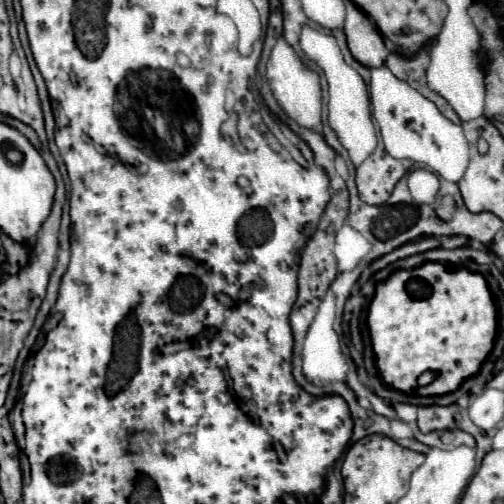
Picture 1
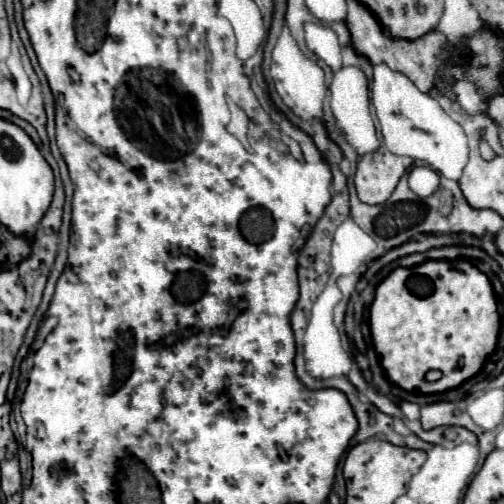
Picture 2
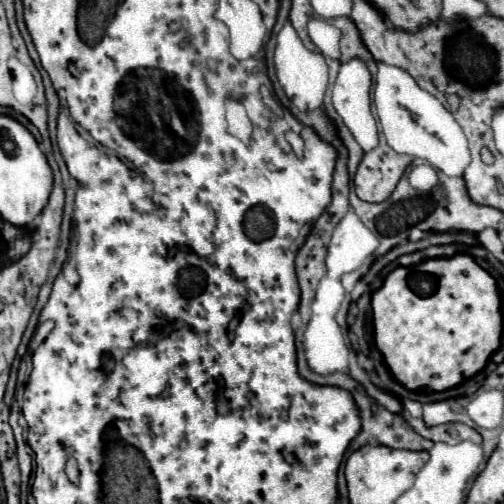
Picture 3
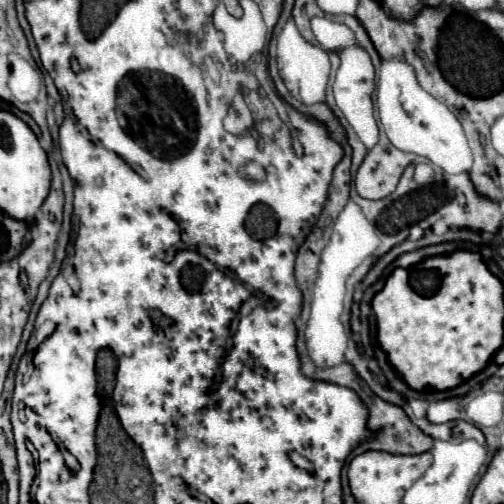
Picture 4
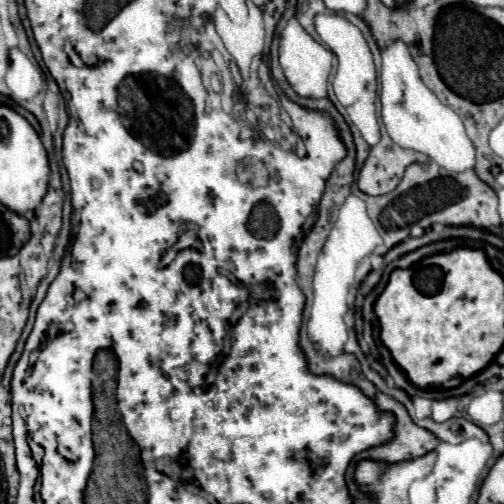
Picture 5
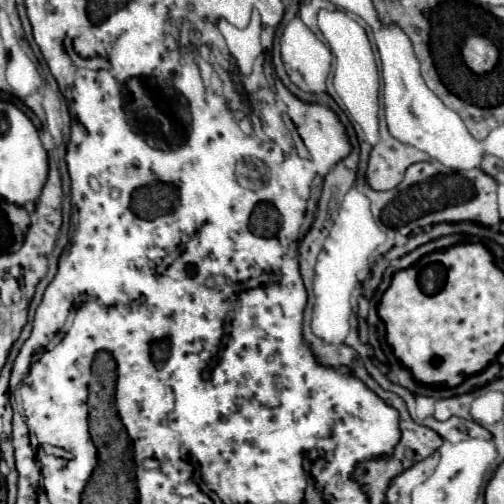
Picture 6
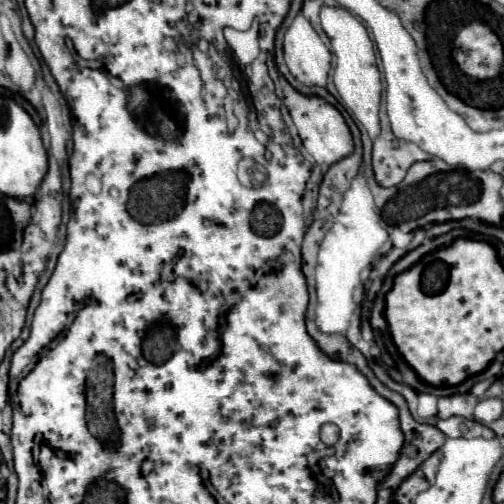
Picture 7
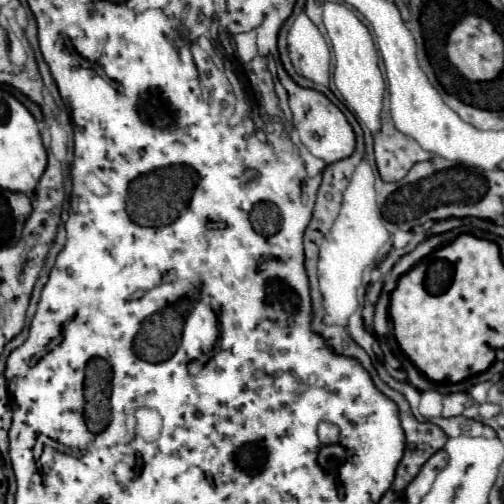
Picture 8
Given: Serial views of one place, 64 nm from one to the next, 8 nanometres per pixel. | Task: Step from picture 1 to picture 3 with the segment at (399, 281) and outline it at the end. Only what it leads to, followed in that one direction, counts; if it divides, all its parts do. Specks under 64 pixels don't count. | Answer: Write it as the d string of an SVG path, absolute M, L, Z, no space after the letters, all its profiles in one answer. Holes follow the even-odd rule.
M456 254L452 258L430 258L410 268L400 266L392 270L386 276L382 288L378 288L372 296L372 314L374 342L384 354L392 376L408 390L442 392L454 388L482 371L500 348L502 312L496 282L468 254Z

